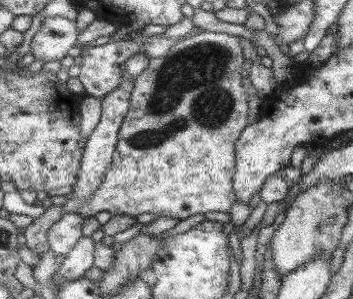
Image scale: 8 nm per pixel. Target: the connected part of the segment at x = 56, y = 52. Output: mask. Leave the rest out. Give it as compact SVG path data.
M61 16L49 17L35 34L30 52L45 63L61 60L67 56L69 49L75 47L79 36L78 24L73 20Z

